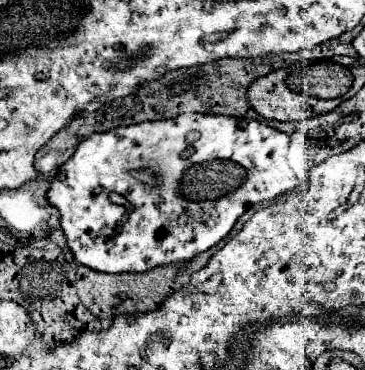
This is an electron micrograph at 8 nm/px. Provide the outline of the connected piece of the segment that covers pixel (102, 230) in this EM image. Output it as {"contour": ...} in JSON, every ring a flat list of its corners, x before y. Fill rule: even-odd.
{"contour":[[179,114,175,118,169,120,157,120,157,122,141,122,141,124,133,124,133,126,119,126,113,128,109,132,99,132,99,134,91,134,89,138,81,140,75,154,65,162,63,166,63,180,55,178,51,182,51,188,47,192,47,202,51,206,55,206,59,210,61,216,61,228,65,232,67,244,75,256,77,262,81,262,87,268,93,268,97,272,145,272,149,268,161,266,161,264,175,264,175,262,183,262,183,260,191,260,197,254,209,250,211,246,215,246,219,240,223,240,231,228,235,226,237,218,255,202,263,202,263,200,273,200,283,192,289,192,291,188,297,186,297,178,293,174,293,170,287,166,287,148,289,148,289,136,263,124,257,120,247,120,247,118,233,118,233,116,215,116,215,114],[135,170,149,170,149,174,153,174,157,178,155,186,149,186,145,182,141,182,139,178,131,176]]}

